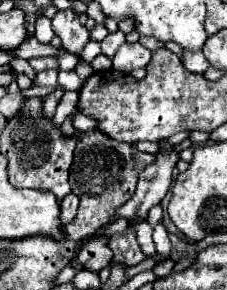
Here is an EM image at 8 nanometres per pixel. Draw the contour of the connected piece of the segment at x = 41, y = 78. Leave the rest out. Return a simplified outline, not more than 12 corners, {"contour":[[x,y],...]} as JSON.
{"contour":[[57,70],[39,72],[37,86],[55,86]]}

